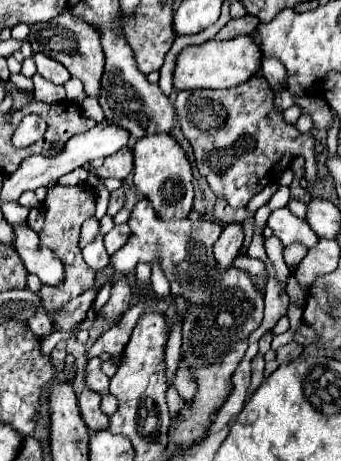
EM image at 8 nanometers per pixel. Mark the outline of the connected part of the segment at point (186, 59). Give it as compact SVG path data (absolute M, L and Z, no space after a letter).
M238 35L228 41L206 41L182 49L174 67L174 89L232 89L260 71L262 51L252 35Z

